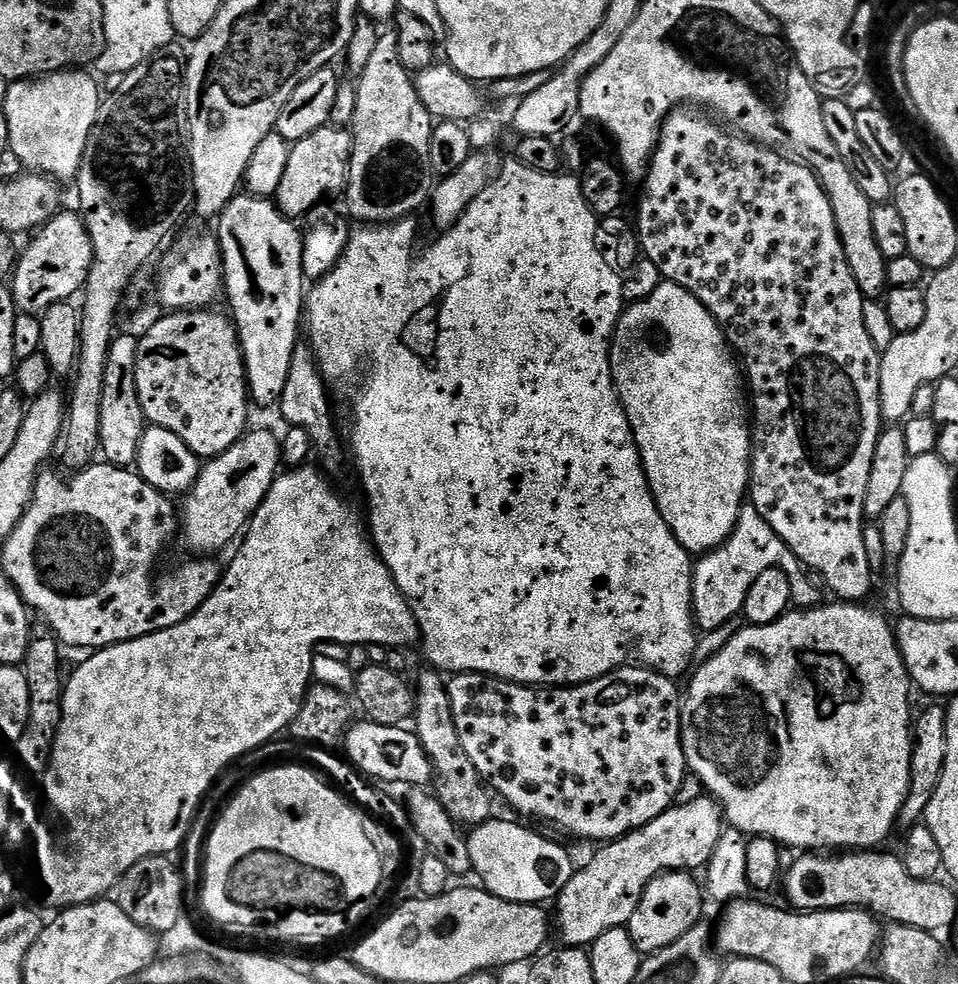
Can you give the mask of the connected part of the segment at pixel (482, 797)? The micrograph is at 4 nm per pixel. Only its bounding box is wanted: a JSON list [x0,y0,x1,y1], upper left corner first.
[414,666,493,826]

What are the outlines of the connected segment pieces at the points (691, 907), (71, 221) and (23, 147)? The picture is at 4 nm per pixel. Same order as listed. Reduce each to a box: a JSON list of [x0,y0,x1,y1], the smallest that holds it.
[[627,871,705,954],[10,210,92,316],[2,70,102,182]]

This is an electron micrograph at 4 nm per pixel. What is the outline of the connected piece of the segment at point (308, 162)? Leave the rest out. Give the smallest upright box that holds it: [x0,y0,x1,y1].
[274,126,352,218]

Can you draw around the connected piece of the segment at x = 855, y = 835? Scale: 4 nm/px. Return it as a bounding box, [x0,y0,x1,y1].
[680,602,914,850]

